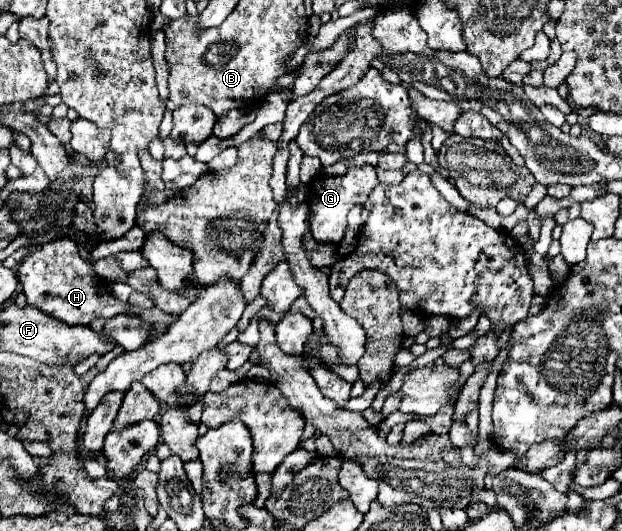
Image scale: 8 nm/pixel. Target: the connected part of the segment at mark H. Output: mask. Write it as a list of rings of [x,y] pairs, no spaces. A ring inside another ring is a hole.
[[[69,236],[35,246],[29,256],[19,264],[17,276],[29,304],[41,308],[41,312],[49,312],[49,316],[63,320],[71,326],[89,324],[95,318],[133,314],[131,304],[117,300],[109,292],[109,286],[93,272],[93,266],[79,256],[75,240]]]

